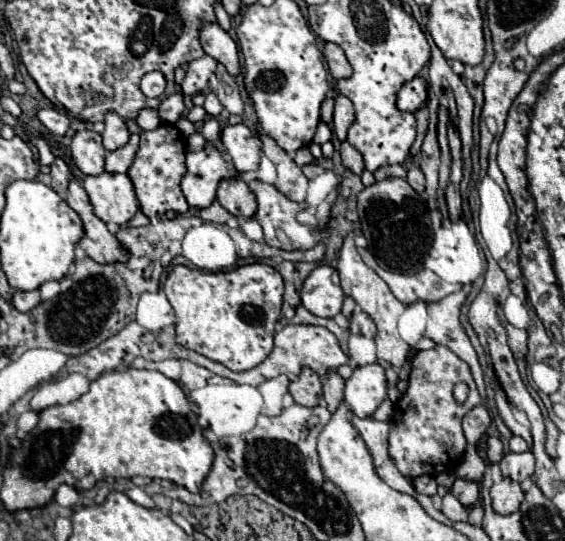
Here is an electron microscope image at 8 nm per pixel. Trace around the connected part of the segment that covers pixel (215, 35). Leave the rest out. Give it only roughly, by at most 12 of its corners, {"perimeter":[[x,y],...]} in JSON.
{"perimeter":[[219,23],[201,27],[201,47],[207,55],[239,73],[235,41]]}

